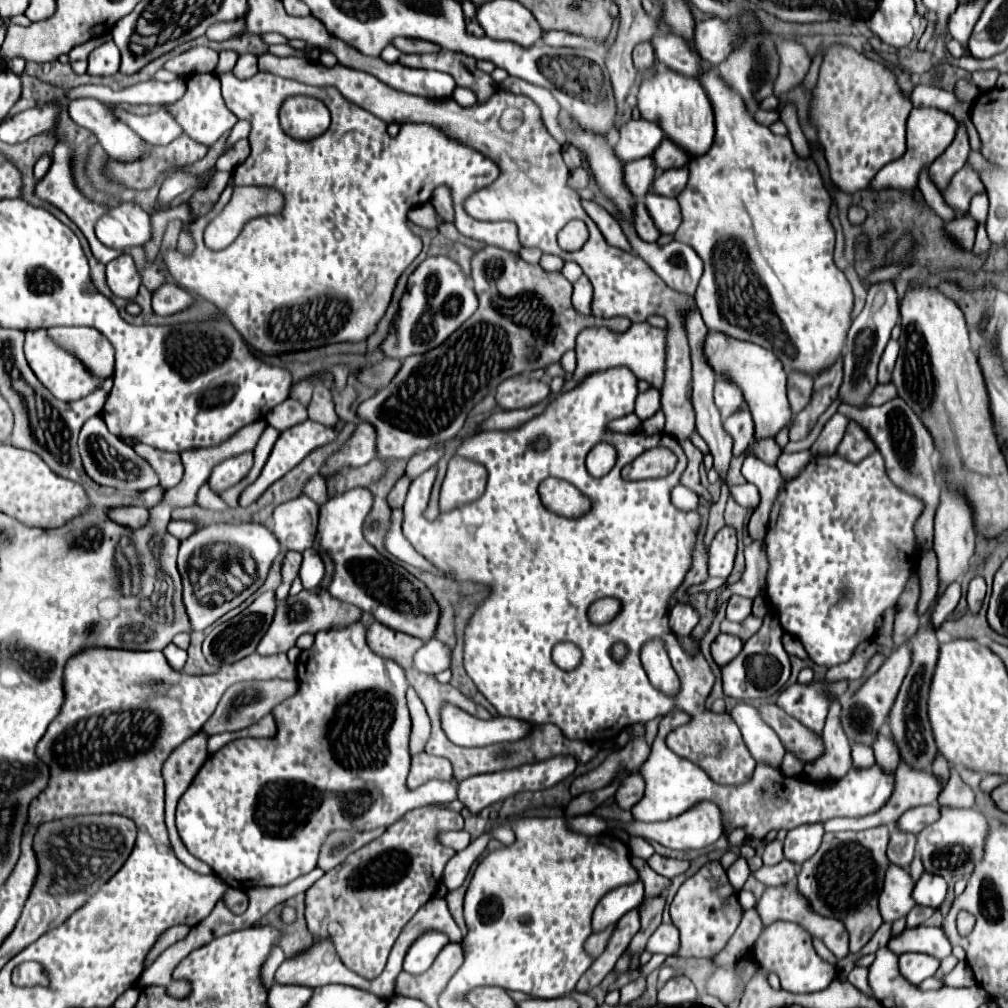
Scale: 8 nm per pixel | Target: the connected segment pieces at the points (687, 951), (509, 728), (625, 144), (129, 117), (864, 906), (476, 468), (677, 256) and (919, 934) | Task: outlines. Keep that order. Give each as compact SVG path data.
M719 860L707 862L695 876L685 880L671 902L671 920L681 932L681 958L713 958L717 956L733 932L737 930L743 908L737 900L739 890L735 890L727 878L727 870Z
M449 704L443 708L443 730L447 738L455 744L485 746L495 742L519 740L531 730L531 724L521 722L517 718L503 718L503 716L481 720Z
M629 120L619 128L619 140L613 146L617 150L617 158L623 162L631 162L643 156L651 156L659 142L663 140L663 130L647 120Z
M165 105L156 113L147 114L147 116L133 116L133 114L127 114L121 108L113 108L113 110L145 142L165 146L165 144L169 144L169 140L175 140L179 134L183 134L181 126L175 122L173 114L169 114Z
M877 826L861 832L827 832L819 850L801 864L797 876L799 892L809 900L813 912L821 916L841 918L851 936L851 952L857 954L883 924L877 898L883 888L889 860L885 856L889 828Z
M453 456L447 466L447 476L441 486L439 510L449 512L461 504L477 500L487 486L487 470L461 456Z
M623 222L621 228L627 240L631 242L635 254L641 256L665 280L667 286L671 286L673 290L685 292L685 294L695 292L699 278L703 274L703 262L693 252L691 246L677 242L677 240L665 246L647 244L647 242L641 242L641 238L637 238L633 226L625 226Z
M917 926L917 928L905 928L901 934L893 936L887 944L895 954L905 952L923 952L929 956L935 956L939 960L947 958L951 954L951 944L941 928L929 928L929 926Z

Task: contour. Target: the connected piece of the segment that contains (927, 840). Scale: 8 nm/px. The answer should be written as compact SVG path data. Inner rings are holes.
M941 808L941 818L917 836L917 852L921 854L925 872L951 880L955 862L955 876L969 876L983 858L985 834L989 834L989 820L975 808Z

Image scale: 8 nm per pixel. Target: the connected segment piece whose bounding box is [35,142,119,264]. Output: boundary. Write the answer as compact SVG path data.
M59 142L59 144L55 146L55 150L53 150L49 172L47 172L45 178L41 178L41 180L37 182L37 186L35 186L35 196L41 198L41 200L45 200L45 202L49 202L49 204L53 204L53 206L57 206L61 212L65 212L65 214L77 224L77 228L85 234L85 238L87 238L87 242L89 242L89 246L91 246L93 256L95 256L99 262L107 264L107 262L113 260L119 252L117 252L117 250L111 250L111 248L107 248L107 246L103 246L103 244L97 240L95 232L93 232L95 222L97 222L99 216L105 212L105 208L99 206L99 204L93 204L91 200L87 200L87 198L75 188L73 176L71 176L71 170L69 170L69 156L71 156L71 154L69 154L69 146L67 146L65 142Z

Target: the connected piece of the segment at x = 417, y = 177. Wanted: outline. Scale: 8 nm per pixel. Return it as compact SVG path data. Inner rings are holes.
M233 72L219 76L223 86L223 98L227 108L239 118L249 120L251 154L233 170L235 186L269 186L277 188L285 196L285 208L277 216L259 216L249 220L241 234L223 250L211 250L203 244L205 226L225 208L227 196L233 188L225 188L219 202L203 218L191 224L195 238L195 252L183 256L179 251L168 249L163 254L177 284L195 290L205 300L221 308L233 326L243 334L245 342L263 354L279 354L289 350L307 350L333 342L361 342L371 336L377 322L383 318L397 278L421 252L421 240L407 226L407 212L419 206L419 193L431 198L435 186L449 186L455 204L454 225L457 230L473 240L497 246L509 252L519 252L517 226L513 222L479 222L465 212L465 200L473 190L489 186L499 168L493 160L481 152L447 138L439 128L431 124L403 124L399 134L391 138L387 124L377 116L357 108L357 104L345 100L337 88L305 86L293 80L283 80L269 72L257 72L249 80L239 80ZM305 94L319 98L331 110L331 126L325 134L313 140L293 140L287 136L277 120L277 110L285 96ZM327 298L323 308L317 304Z

